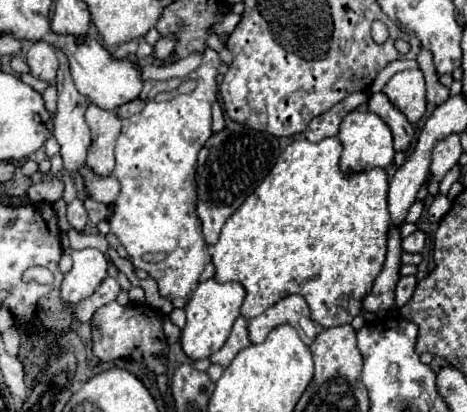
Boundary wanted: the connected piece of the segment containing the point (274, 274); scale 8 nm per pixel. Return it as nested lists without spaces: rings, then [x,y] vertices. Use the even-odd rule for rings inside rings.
[[[336,136],[332,138],[324,138],[320,142],[310,142],[310,140],[294,140],[292,144],[286,146],[286,150],[280,154],[280,160],[274,164],[274,168],[270,170],[270,174],[262,180],[262,184],[252,192],[252,196],[248,196],[244,200],[244,204],[226,220],[218,242],[212,246],[212,264],[216,268],[214,280],[216,282],[226,282],[226,280],[234,280],[240,282],[246,290],[246,298],[242,302],[240,314],[244,318],[254,318],[258,314],[262,314],[266,308],[274,306],[278,300],[290,296],[290,294],[300,294],[306,298],[310,312],[312,312],[312,320],[316,320],[318,324],[322,324],[324,328],[330,326],[342,326],[342,324],[350,324],[354,316],[358,316],[362,312],[362,298],[370,292],[376,276],[382,270],[384,258],[386,258],[386,238],[388,238],[388,228],[390,228],[390,212],[388,212],[388,202],[386,202],[386,192],[388,192],[388,176],[382,168],[372,168],[368,172],[358,172],[358,174],[344,174],[338,168],[338,160],[342,154],[342,144]]]

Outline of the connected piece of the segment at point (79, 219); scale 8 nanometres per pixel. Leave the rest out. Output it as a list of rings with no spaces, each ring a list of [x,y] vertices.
[[[76,198],[72,204],[68,204],[68,214],[66,216],[68,216],[68,222],[74,230],[78,230],[78,232],[84,230],[86,222],[88,222],[88,214],[86,214],[86,208],[84,208],[82,200]]]

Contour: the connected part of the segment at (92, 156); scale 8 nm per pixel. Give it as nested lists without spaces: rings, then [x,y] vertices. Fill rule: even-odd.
[[[90,104],[86,108],[86,122],[92,132],[92,146],[88,150],[86,164],[98,176],[110,176],[114,170],[114,146],[122,130],[120,118],[116,112],[108,112],[96,104]]]

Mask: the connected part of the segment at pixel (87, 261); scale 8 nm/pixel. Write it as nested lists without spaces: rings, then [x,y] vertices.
[[[96,248],[74,250],[72,260],[74,260],[74,266],[64,276],[60,286],[60,300],[62,304],[68,304],[68,306],[74,306],[80,300],[92,296],[92,292],[106,278],[106,268],[108,268],[106,256]]]

